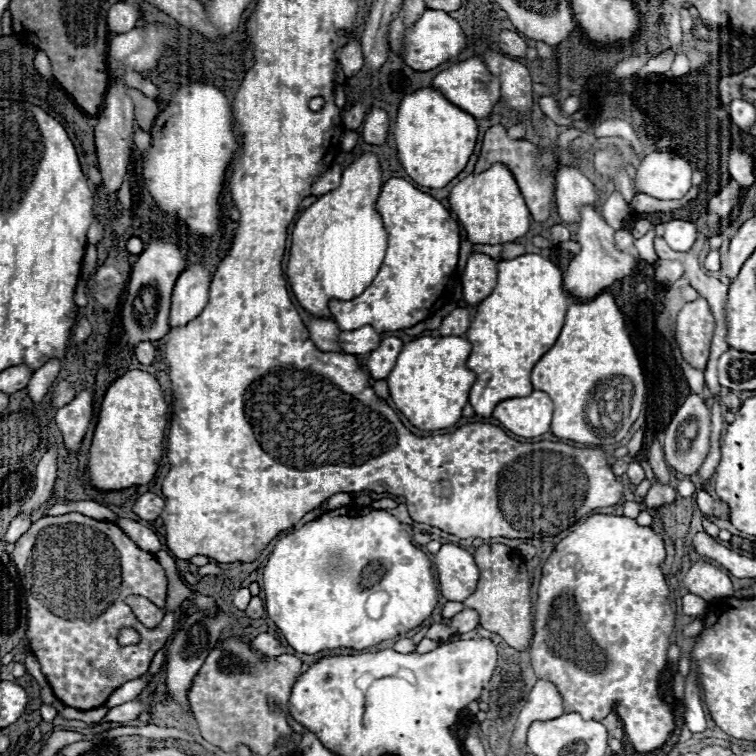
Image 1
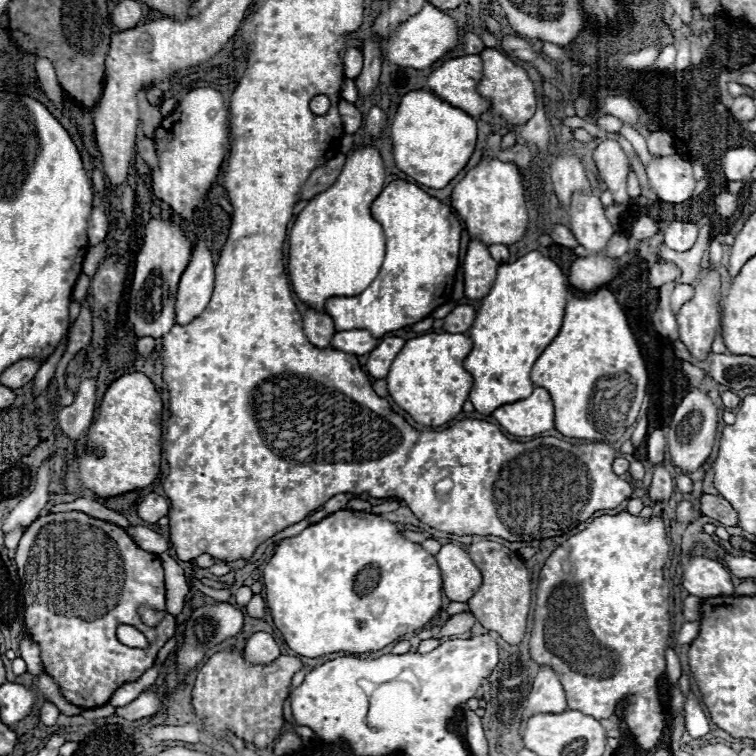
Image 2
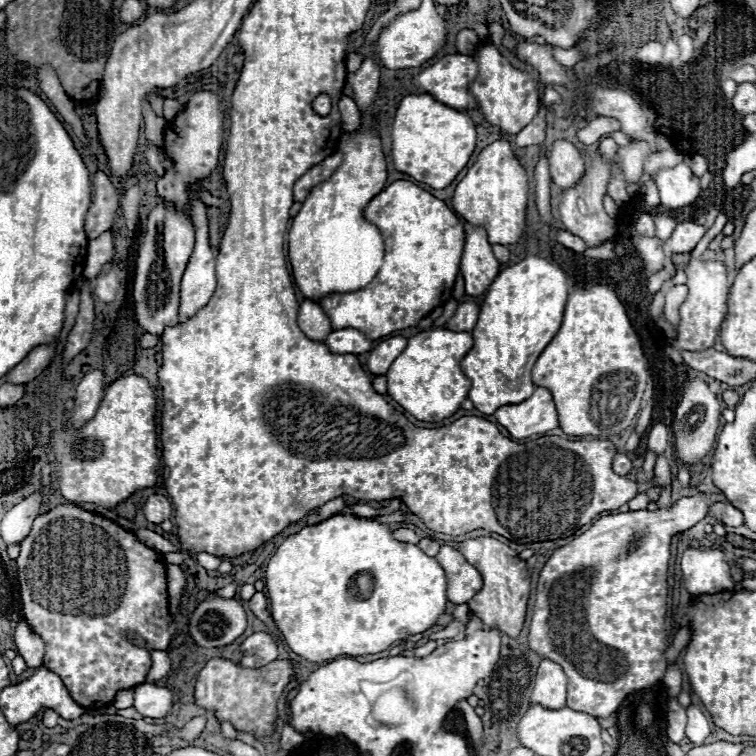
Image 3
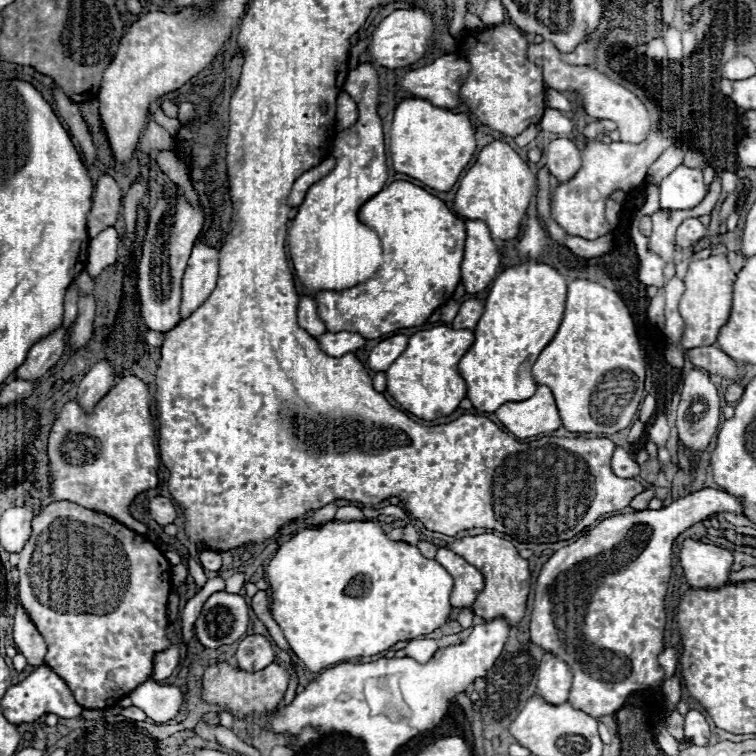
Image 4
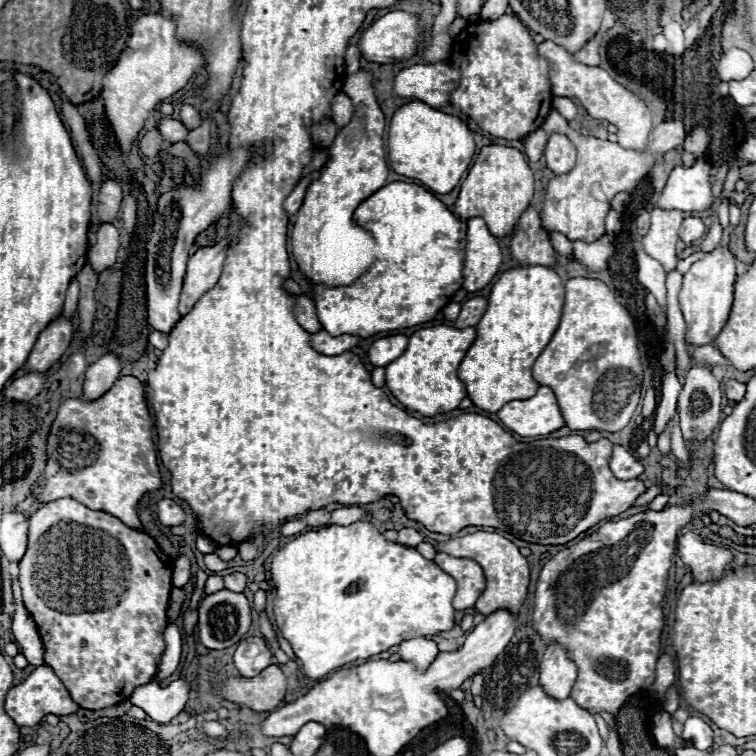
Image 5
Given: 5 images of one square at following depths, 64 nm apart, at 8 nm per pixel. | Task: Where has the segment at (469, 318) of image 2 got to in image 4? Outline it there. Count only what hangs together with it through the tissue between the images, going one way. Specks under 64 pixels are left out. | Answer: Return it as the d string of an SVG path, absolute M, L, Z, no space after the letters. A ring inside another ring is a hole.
M466 300L460 306L458 316L452 322L454 330L472 330L476 328L476 322L480 320L480 314L484 312L484 302L480 300Z

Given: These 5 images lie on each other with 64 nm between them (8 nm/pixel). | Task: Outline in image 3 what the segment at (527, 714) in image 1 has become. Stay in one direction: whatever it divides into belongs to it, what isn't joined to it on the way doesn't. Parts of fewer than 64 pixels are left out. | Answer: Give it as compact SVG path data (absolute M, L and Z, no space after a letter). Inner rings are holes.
M544 658L538 668L536 686L532 690L532 702L542 704L544 708L558 710L560 706L566 706L566 686L568 678L562 666Z

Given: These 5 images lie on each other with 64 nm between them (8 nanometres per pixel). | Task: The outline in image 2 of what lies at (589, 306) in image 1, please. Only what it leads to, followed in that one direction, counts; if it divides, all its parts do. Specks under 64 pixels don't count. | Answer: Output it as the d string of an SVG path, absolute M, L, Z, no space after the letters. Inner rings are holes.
M598 288L596 292L588 294L578 292L570 298L558 336L546 346L532 368L532 382L534 386L544 386L552 394L556 408L556 430L568 438L614 442L628 426L636 422L642 398L646 394L648 372L640 354L640 346L628 326L626 314L610 290Z

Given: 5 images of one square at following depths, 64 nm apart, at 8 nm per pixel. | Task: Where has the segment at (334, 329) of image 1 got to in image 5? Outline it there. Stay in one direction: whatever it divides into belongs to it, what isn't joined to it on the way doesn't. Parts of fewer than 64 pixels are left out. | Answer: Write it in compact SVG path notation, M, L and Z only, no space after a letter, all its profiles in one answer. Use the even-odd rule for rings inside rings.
M296 296L294 314L296 314L298 324L300 324L304 330L308 330L308 332L312 332L312 334L322 330L320 322L318 322L318 316L316 316L314 302L312 302L308 296Z

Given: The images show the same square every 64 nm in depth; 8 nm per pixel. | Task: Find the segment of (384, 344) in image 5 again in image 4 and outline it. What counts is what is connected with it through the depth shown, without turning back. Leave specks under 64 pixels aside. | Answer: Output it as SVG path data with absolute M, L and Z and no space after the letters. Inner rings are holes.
M392 336L378 342L368 356L370 370L384 372L406 350L406 344L408 344L408 336Z

